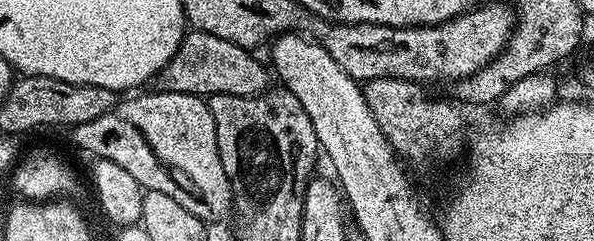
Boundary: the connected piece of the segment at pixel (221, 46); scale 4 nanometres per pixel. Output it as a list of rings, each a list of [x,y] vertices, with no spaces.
[[[190,29],[181,39],[175,56],[165,65],[159,75],[160,85],[166,90],[180,94],[208,96],[210,94],[230,94],[231,96],[251,96],[270,89],[270,71],[250,52],[231,40],[219,40],[202,30]]]

